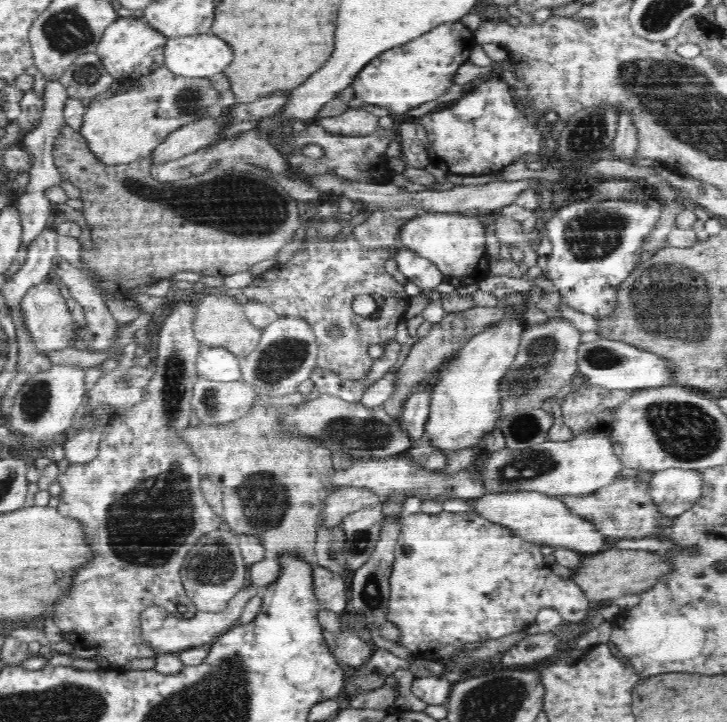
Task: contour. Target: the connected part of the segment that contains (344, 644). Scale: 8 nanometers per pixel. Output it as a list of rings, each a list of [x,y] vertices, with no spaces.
[[[342,628],[342,634],[334,638],[336,645],[332,652],[336,661],[348,664],[352,669],[362,666],[372,656],[372,648],[359,637]]]

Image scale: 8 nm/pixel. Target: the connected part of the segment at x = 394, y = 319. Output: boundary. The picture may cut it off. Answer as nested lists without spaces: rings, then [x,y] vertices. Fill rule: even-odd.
[[[337,234],[333,240],[318,239],[318,235],[310,240],[310,244],[305,243],[300,250],[294,252],[292,259],[286,263],[277,263],[274,268],[269,268],[262,274],[253,276],[252,282],[242,288],[242,293],[250,301],[258,301],[272,307],[279,316],[294,316],[295,318],[304,318],[306,323],[314,332],[317,346],[319,349],[317,355],[317,368],[334,372],[344,380],[358,382],[368,378],[371,366],[375,361],[368,354],[368,349],[372,345],[380,345],[385,348],[388,342],[396,340],[396,329],[400,322],[404,321],[405,311],[410,302],[410,296],[404,291],[404,285],[398,283],[392,275],[384,270],[384,262],[390,257],[391,248],[385,247],[380,250],[368,250],[365,246],[358,244],[358,241],[351,235],[341,237]],[[362,294],[380,294],[382,300],[385,300],[381,307],[378,307],[374,313],[380,316],[372,319],[372,316],[364,318],[358,316],[352,310],[352,302],[356,296]],[[332,328],[340,328],[343,333],[340,337],[332,338]]]

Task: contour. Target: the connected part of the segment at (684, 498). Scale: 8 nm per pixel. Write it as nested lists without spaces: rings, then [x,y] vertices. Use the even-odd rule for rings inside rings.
[[[667,468],[653,473],[648,487],[654,505],[658,505],[660,513],[670,521],[690,510],[698,498],[702,498],[704,481],[699,470]]]

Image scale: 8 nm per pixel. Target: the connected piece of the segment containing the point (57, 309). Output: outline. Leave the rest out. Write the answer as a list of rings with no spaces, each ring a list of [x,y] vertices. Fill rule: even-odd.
[[[52,282],[40,283],[33,286],[21,298],[20,307],[25,319],[27,330],[31,338],[35,341],[35,350],[39,354],[46,356],[56,350],[64,350],[75,344],[76,334],[74,333],[74,324],[70,310],[66,304],[66,298],[60,293],[60,284]]]

